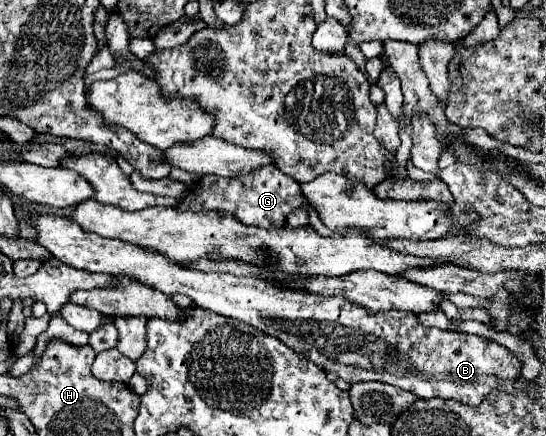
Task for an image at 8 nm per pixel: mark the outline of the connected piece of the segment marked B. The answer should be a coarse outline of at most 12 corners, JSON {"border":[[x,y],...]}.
{"border":[[35,214],[63,264],[241,320],[349,384],[477,406],[523,362],[495,340],[255,276],[203,274]]}

